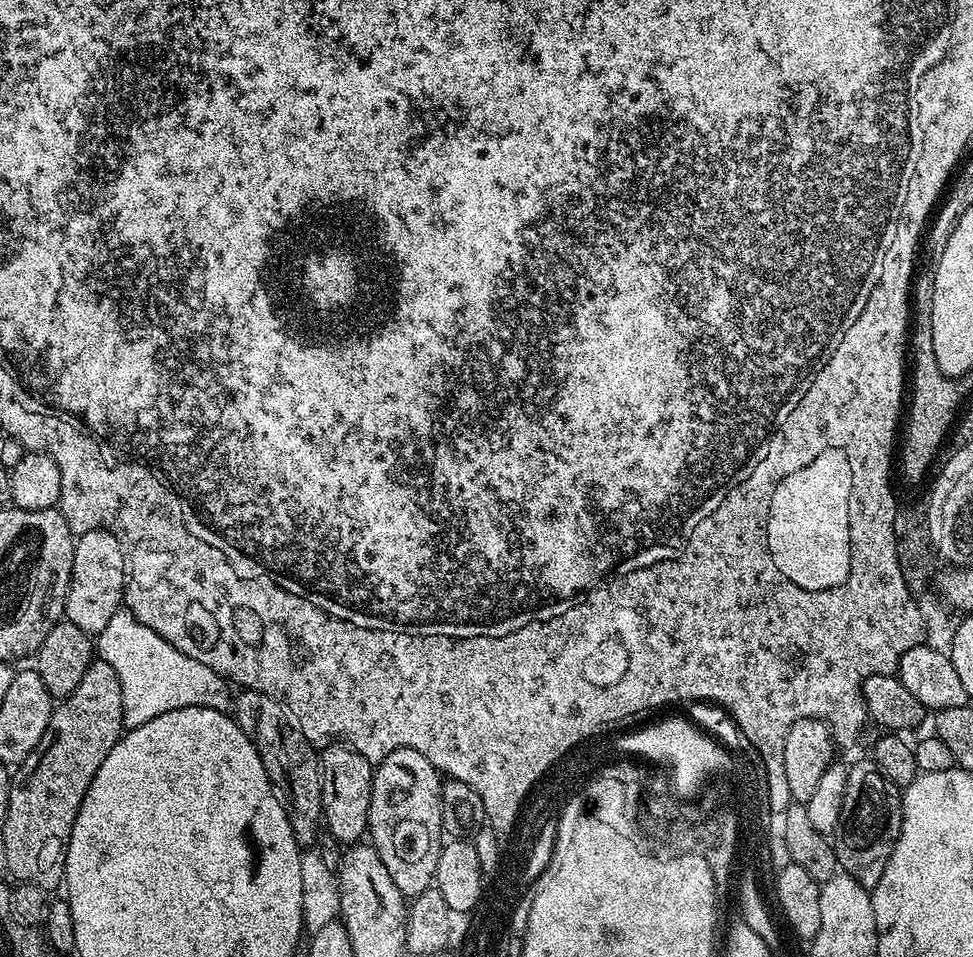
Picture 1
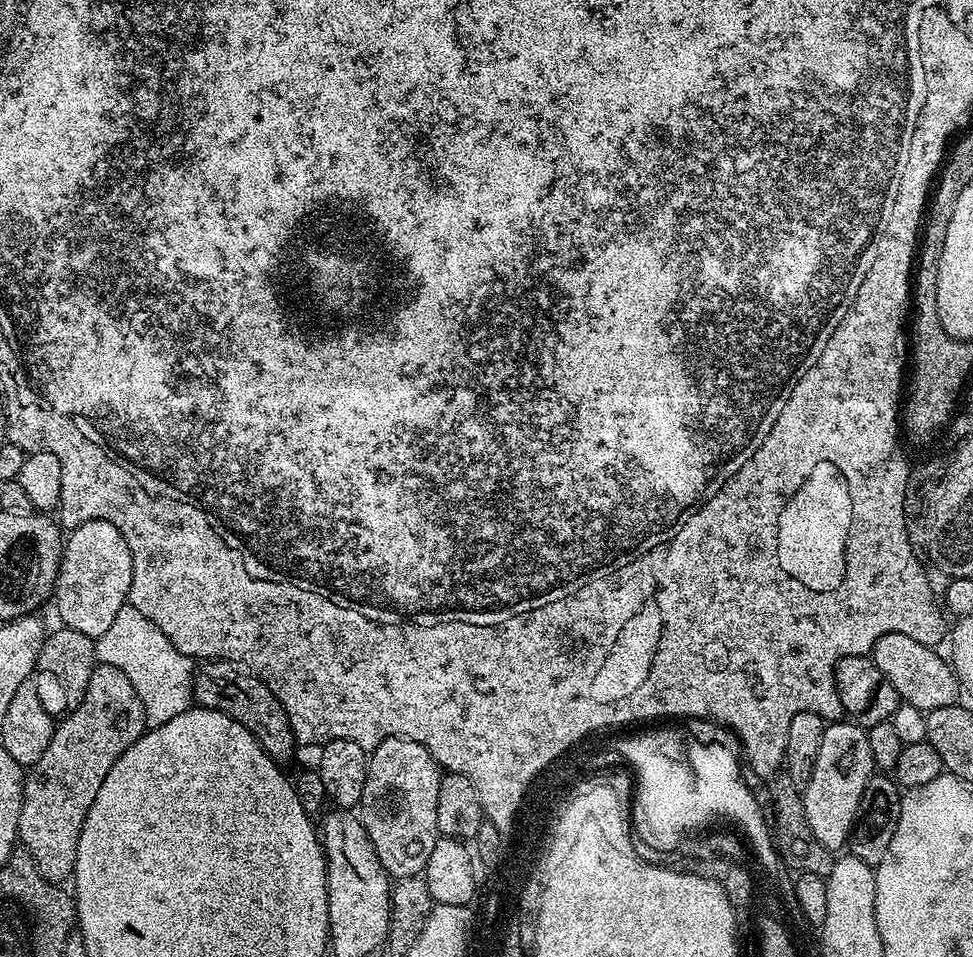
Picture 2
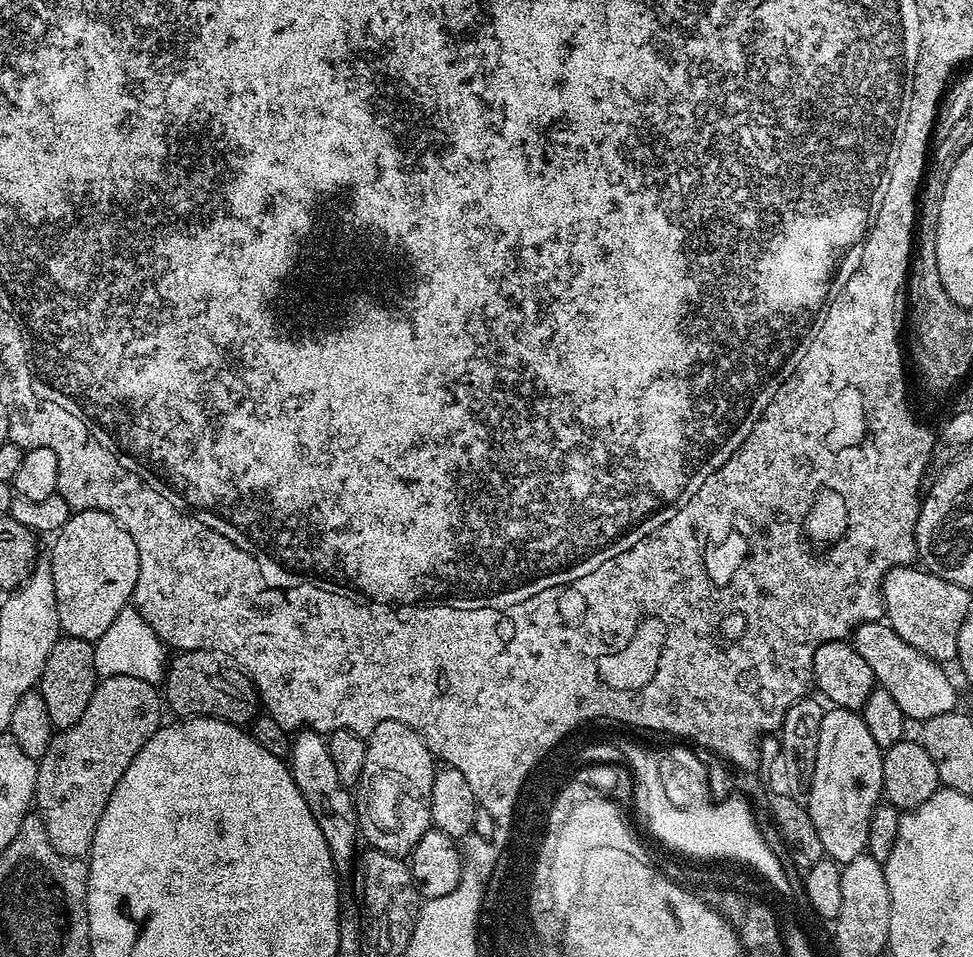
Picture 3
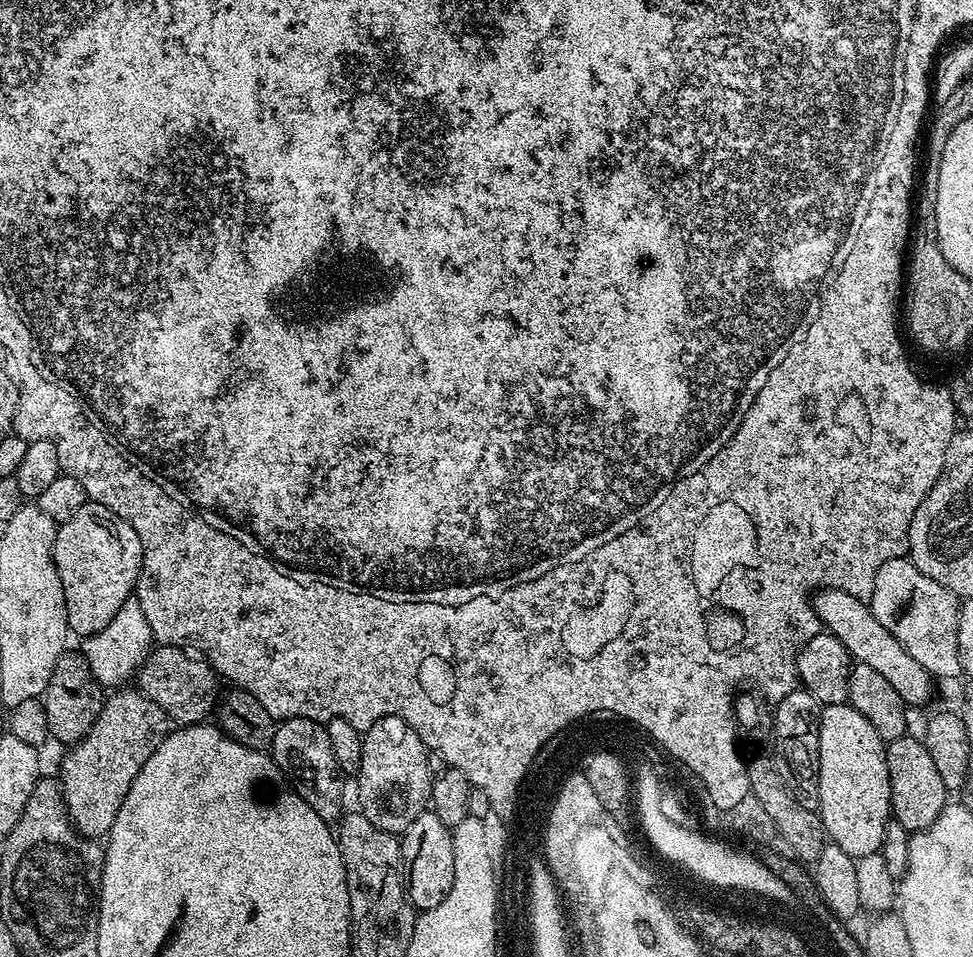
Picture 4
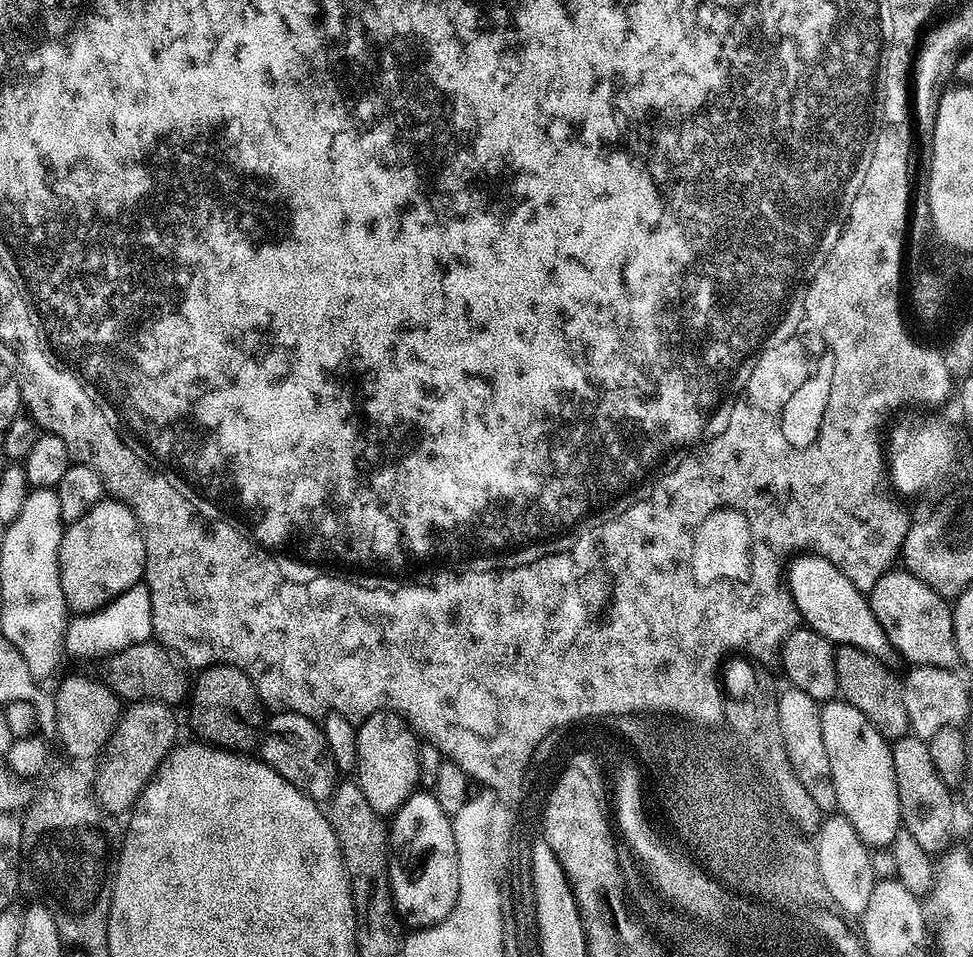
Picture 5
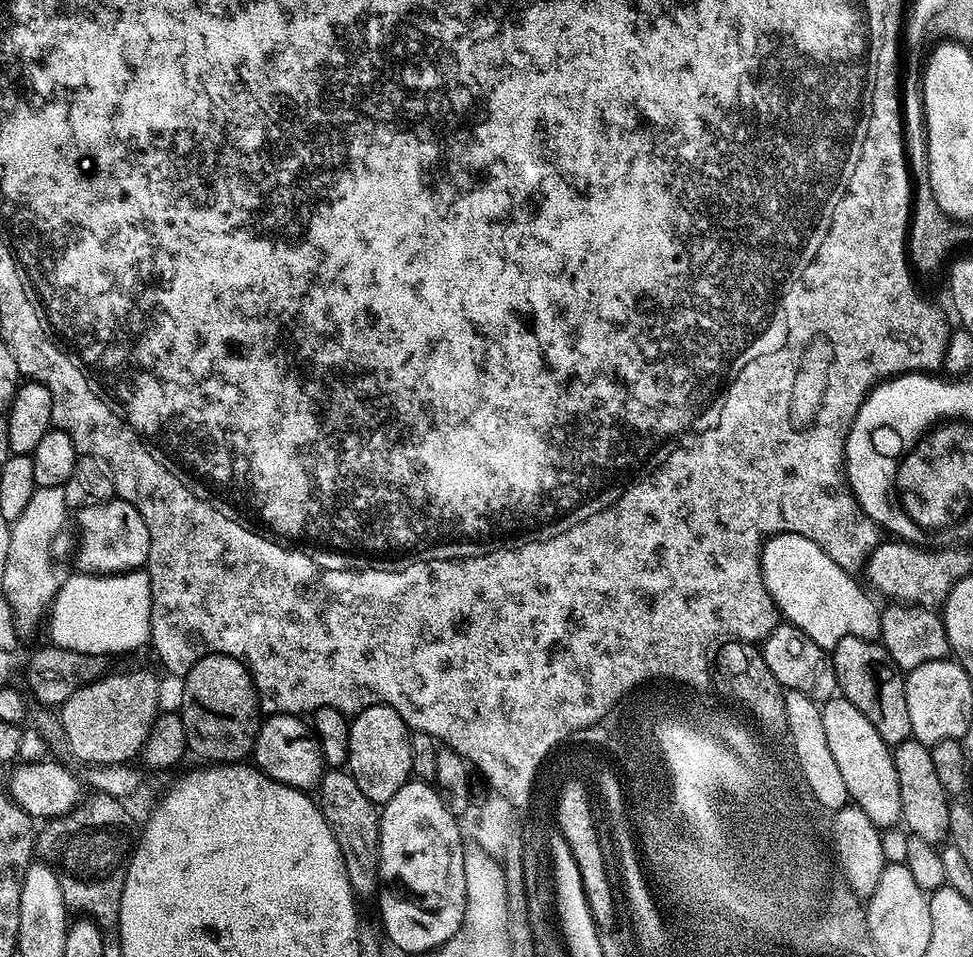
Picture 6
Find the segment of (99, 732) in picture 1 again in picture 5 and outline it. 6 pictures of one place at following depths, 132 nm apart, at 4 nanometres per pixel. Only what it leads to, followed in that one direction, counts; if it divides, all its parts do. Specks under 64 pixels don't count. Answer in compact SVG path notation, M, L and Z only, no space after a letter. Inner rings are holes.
M138 700L129 703L120 713L120 720L108 744L99 757L100 769L94 775L94 787L101 804L113 814L127 813L139 800L160 763L177 747L176 716L171 707L158 700Z

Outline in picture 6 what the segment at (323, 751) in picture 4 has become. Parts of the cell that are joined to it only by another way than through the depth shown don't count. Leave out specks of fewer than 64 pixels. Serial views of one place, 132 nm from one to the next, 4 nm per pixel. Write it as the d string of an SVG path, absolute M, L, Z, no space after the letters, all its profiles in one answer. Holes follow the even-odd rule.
M268 716L261 719L251 755L256 756L255 767L270 778L291 788L312 790L319 785L326 765L320 757L320 746L316 743L309 725L302 721L300 716Z

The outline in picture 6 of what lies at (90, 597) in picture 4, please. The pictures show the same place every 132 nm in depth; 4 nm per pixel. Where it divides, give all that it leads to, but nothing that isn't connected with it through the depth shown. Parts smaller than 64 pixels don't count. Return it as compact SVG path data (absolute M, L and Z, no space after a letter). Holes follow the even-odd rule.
M113 498L103 504L86 506L75 513L80 523L80 549L76 552L76 564L81 573L93 576L111 576L117 572L140 570L147 565L150 554L150 530L142 522L142 514L130 502Z

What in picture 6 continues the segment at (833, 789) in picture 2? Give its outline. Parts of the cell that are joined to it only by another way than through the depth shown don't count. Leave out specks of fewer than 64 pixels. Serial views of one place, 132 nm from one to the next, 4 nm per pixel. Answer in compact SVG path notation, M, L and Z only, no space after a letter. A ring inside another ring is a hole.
M839 694L823 701L820 713L830 752L838 762L838 770L842 770L851 803L866 810L868 817L881 830L899 825L902 794L898 794L898 770L894 770L892 748L881 738L878 730L874 730L874 722L870 722L854 702Z

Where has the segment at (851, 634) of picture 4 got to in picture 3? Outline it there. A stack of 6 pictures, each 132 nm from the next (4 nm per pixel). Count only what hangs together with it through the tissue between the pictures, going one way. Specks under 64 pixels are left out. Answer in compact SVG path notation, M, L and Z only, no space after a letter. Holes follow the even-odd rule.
M875 620L858 626L850 637L850 643L858 654L862 654L866 666L870 666L877 685L892 695L909 721L923 722L938 714L957 711L956 688L944 673L943 663L930 659L922 654L922 650L914 650L910 642L902 642L886 622Z

